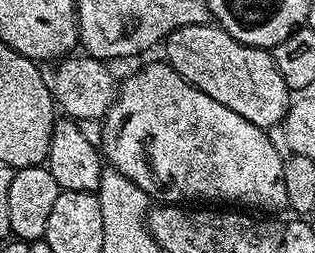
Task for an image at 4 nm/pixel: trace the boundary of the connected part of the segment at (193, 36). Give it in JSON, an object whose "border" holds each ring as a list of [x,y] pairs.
{"border":[[[216,23],[173,29],[164,42],[165,49],[165,60],[183,79],[204,95],[212,95],[216,103],[224,103],[228,111],[248,119],[248,123],[270,131],[286,118],[292,90],[284,83],[271,50],[240,43]]]}

